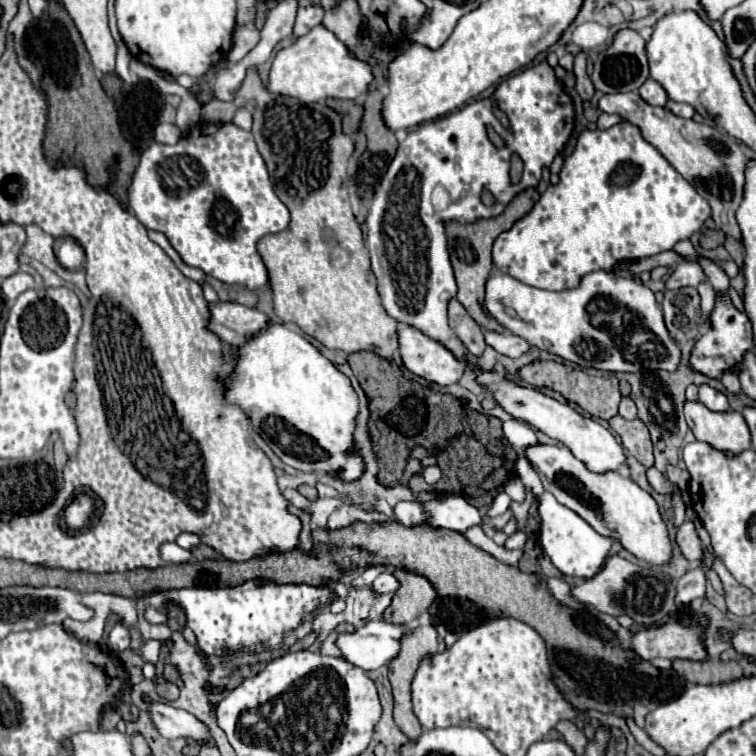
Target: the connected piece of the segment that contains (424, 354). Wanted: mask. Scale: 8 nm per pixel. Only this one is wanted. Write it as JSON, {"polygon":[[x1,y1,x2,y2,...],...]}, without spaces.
{"polygon":[[399,325,397,339,403,365,413,375,437,385,451,385,465,373,465,363,457,361,449,349,441,347,441,343,429,339,421,331,409,325]]}

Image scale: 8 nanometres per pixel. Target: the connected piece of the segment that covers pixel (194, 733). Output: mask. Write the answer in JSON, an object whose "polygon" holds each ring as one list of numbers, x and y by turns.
{"polygon":[[143,695,143,701,149,705,151,723,157,727,157,731,163,737,167,737,167,739,187,737,187,739,195,739,195,741,211,739,209,729,201,721,197,721,191,713,187,713,183,709,173,709,171,705,161,703,161,701,153,701,147,695]]}

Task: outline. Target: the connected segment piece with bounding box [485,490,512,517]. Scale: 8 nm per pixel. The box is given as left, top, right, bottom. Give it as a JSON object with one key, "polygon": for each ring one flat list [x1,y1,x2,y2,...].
{"polygon":[[500,490,497,495,495,495,493,503,485,509,485,515,487,515,487,517,495,517,500,515,509,509,511,503,512,500,510,497,503,490]]}

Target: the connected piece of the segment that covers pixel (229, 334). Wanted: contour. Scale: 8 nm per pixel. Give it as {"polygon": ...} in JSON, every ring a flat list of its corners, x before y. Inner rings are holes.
{"polygon":[[233,301,207,303,209,323,207,329,229,345,241,345,245,339,269,323,269,317,257,309]]}

